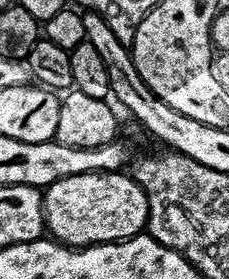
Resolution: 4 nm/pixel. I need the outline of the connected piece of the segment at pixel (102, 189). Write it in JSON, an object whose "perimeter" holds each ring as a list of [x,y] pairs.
{"perimeter":[[[121,171],[84,173],[52,186],[53,201],[57,204],[54,209],[52,206],[52,216],[54,213],[55,216],[61,217],[65,209],[70,209],[70,213],[65,217],[65,226],[61,229],[62,238],[70,237],[65,239],[84,247],[88,244],[100,245],[107,241],[126,241],[128,237],[138,236],[146,228],[149,219],[147,195],[132,176],[125,174],[124,177],[123,174]]]}

